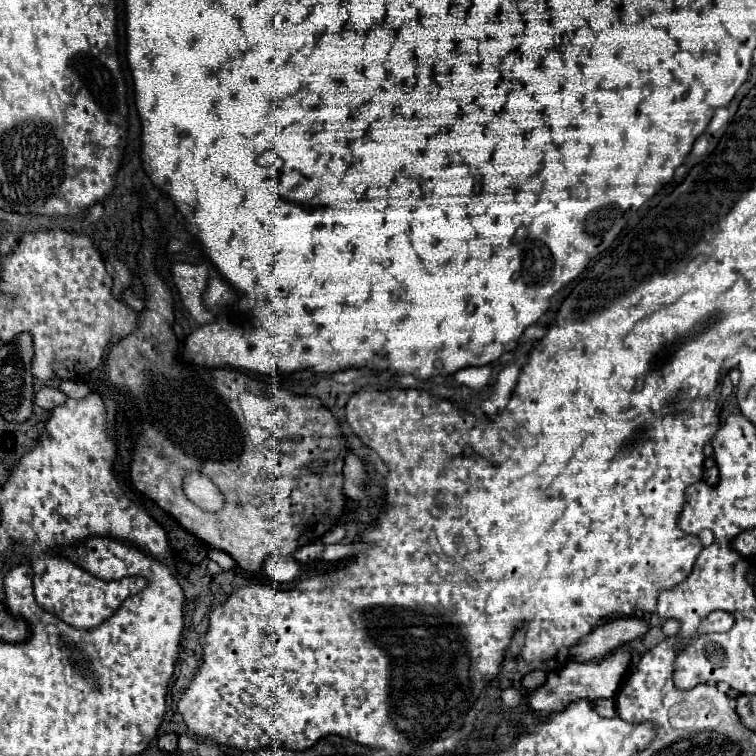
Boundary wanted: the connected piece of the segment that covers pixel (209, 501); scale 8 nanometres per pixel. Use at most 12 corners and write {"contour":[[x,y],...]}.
{"contour":[[198,472],[186,474],[184,492],[204,510],[220,510],[224,496]]}

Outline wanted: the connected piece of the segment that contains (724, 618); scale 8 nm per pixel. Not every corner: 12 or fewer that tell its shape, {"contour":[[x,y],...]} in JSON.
{"contour":[[722,610],[708,614],[702,630],[728,632],[734,616]]}

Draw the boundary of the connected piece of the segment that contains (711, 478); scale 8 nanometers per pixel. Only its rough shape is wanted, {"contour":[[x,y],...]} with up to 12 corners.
{"contour":[[714,458],[704,460],[704,482],[718,482],[718,466]]}

